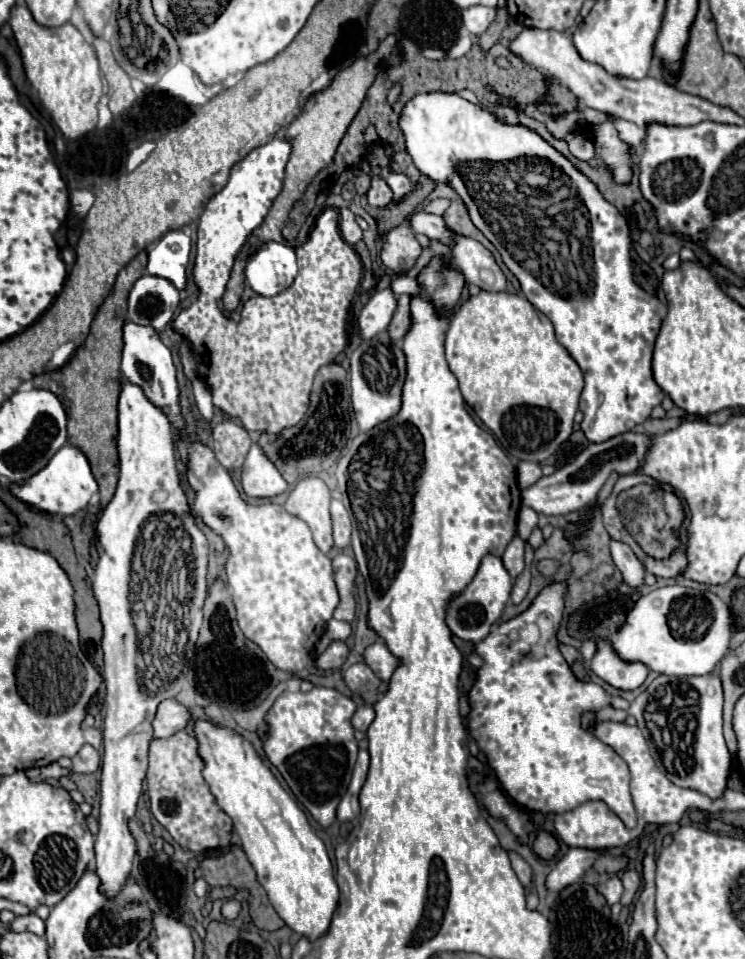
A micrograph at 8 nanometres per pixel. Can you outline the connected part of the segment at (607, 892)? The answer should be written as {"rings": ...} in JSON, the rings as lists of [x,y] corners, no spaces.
{"rings":[[[611,876],[611,878],[605,880],[603,884],[599,884],[597,890],[599,890],[601,896],[605,896],[607,904],[613,906],[613,904],[617,904],[617,902],[621,900],[621,896],[623,896],[623,882],[621,882],[619,876]]]}

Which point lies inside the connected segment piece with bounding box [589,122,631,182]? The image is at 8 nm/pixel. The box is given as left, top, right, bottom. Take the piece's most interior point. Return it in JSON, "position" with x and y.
{"position":[613,153]}

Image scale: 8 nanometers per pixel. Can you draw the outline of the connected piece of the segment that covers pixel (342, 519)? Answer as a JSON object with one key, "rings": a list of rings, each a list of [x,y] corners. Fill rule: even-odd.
{"rings":[[[341,500],[331,502],[331,516],[333,516],[333,538],[335,538],[335,548],[343,550],[351,542],[351,516],[341,504]]]}

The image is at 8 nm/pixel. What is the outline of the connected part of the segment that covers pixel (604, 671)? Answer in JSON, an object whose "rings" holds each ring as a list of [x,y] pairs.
{"rings":[[[597,640],[597,654],[591,660],[591,670],[619,690],[637,690],[647,678],[645,664],[623,662],[605,640]]]}

